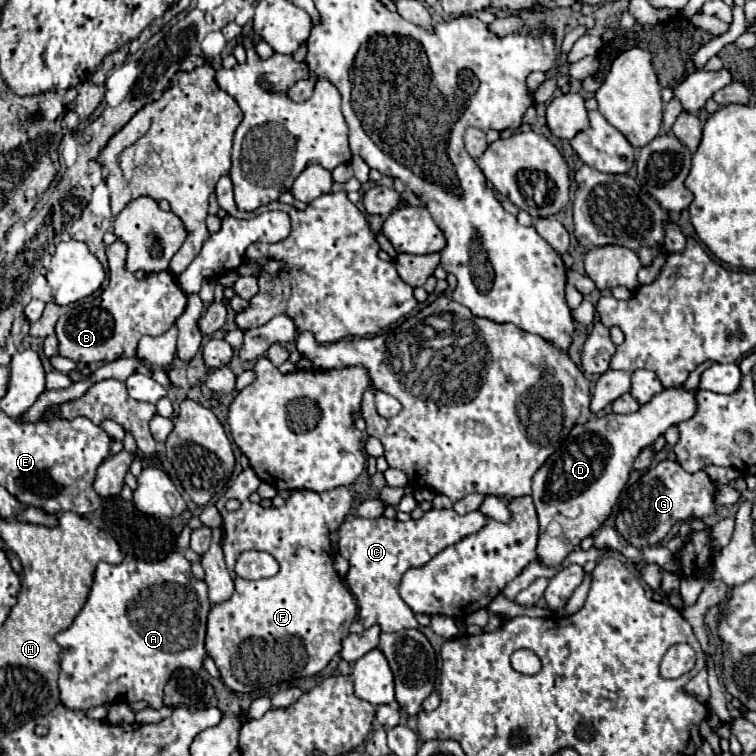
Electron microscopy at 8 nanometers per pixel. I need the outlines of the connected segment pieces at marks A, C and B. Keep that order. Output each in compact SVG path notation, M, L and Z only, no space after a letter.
M169 553L163 561L147 563L125 559L119 565L99 563L89 599L73 625L55 635L61 647L61 705L71 711L87 711L101 703L147 701L153 709L163 705L163 687L177 669L197 671L203 667L205 623L211 609L205 581L197 581L183 553Z
M429 509L427 513L423 513L421 519L417 521L407 521L401 523L397 519L385 519L385 517L377 517L377 519L361 519L361 517L353 517L351 521L345 519L343 525L339 527L339 553L349 561L349 571L347 571L347 587L353 593L357 605L359 605L359 623L369 629L371 625L381 625L381 629L385 633L397 633L403 629L411 629L411 627L419 627L415 613L409 609L409 605L401 599L399 595L399 581L405 575L405 571L409 571L411 567L423 567L425 563L429 563L437 553L441 553L445 547L461 541L467 535L477 533L483 525L487 523L487 517L479 511L473 511L469 515L457 515L453 509Z
M121 241L111 243L107 247L109 285L91 301L89 309L79 305L59 317L55 325L59 355L75 363L111 363L121 357L133 357L143 335L163 335L185 311L187 297L169 271L149 273L139 281L125 269L125 255L127 247Z

